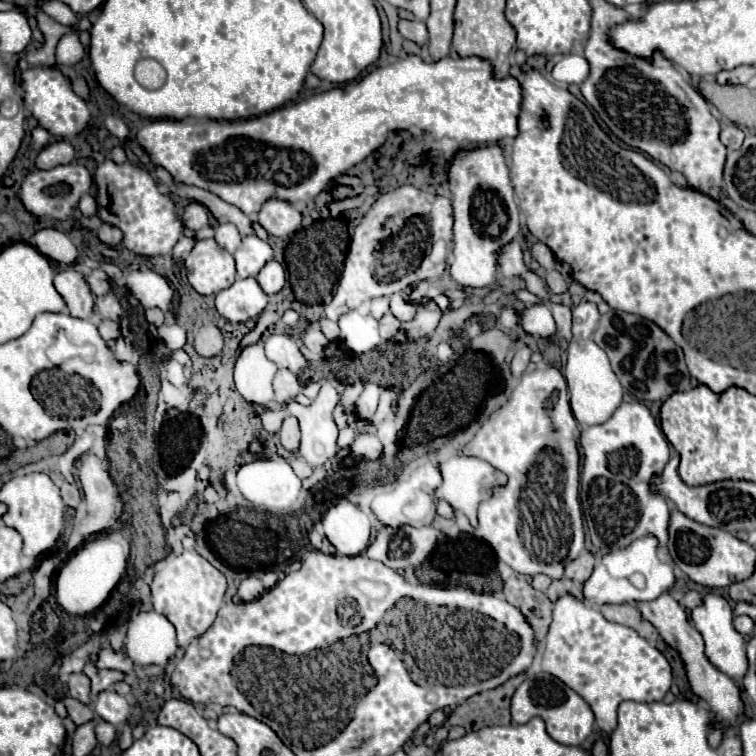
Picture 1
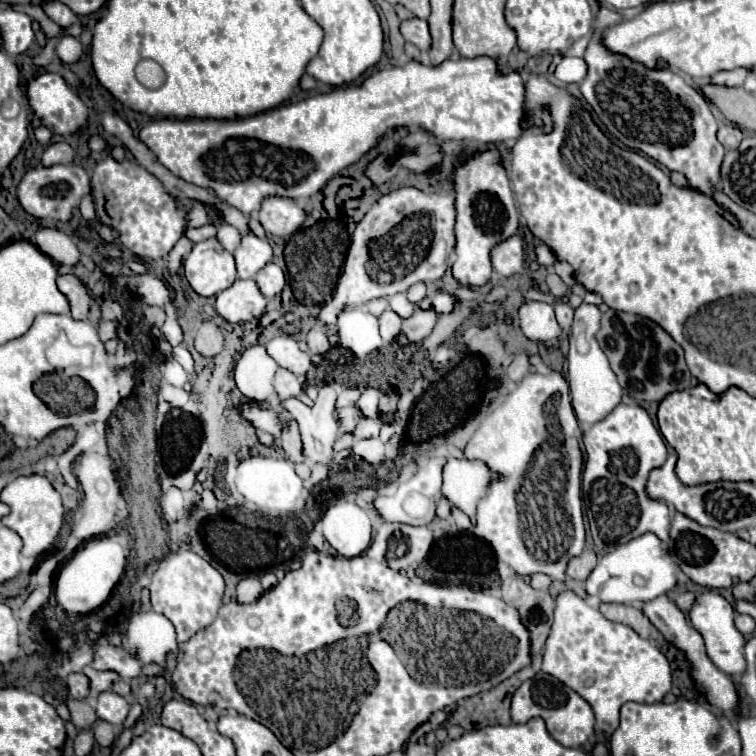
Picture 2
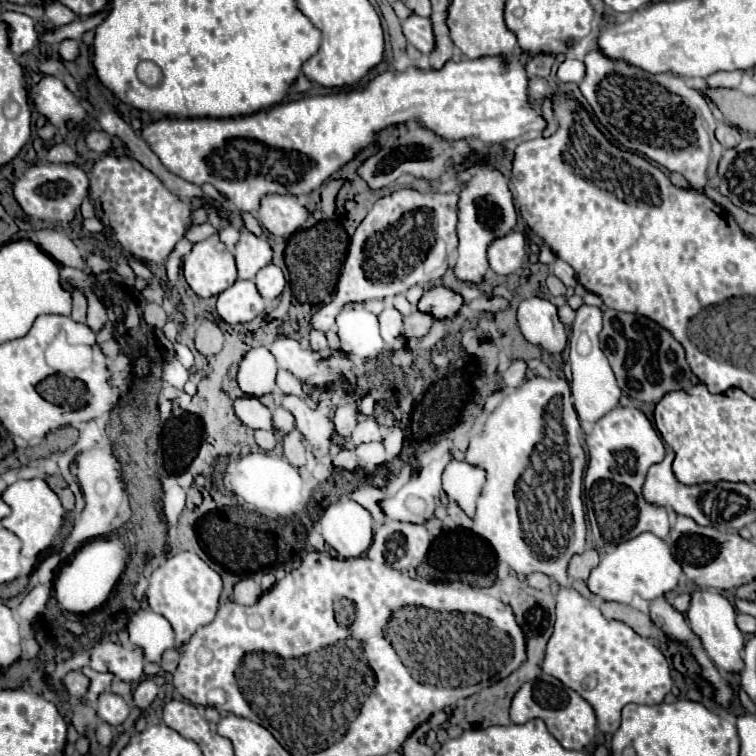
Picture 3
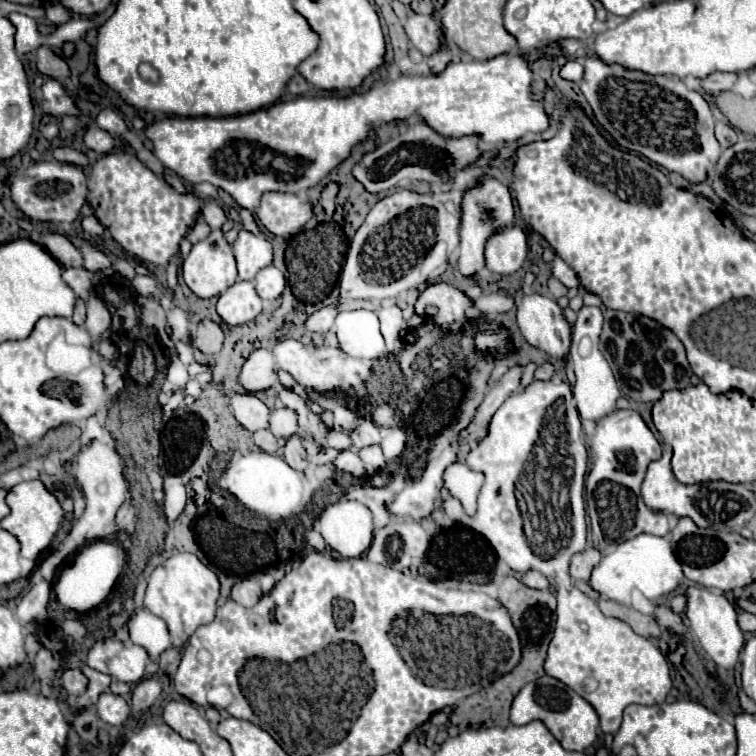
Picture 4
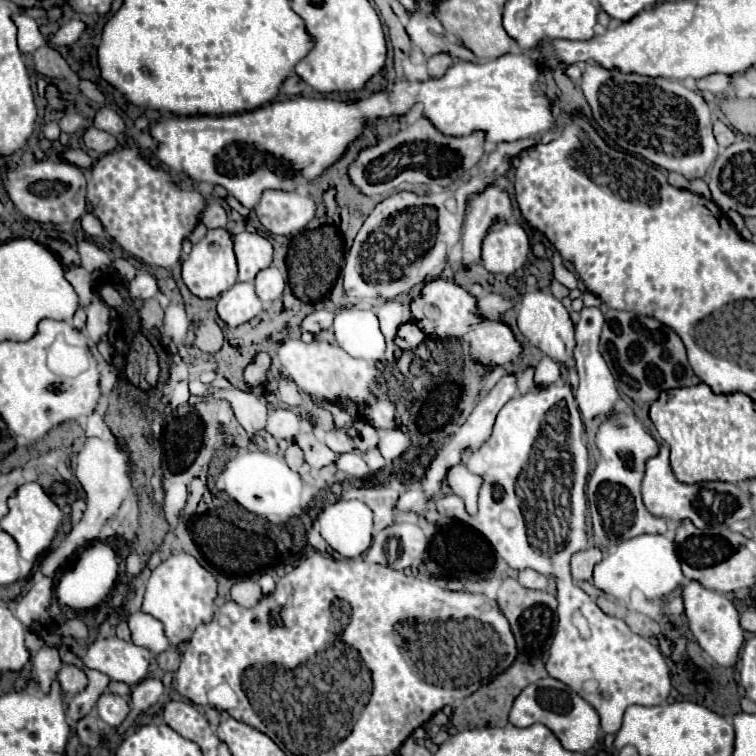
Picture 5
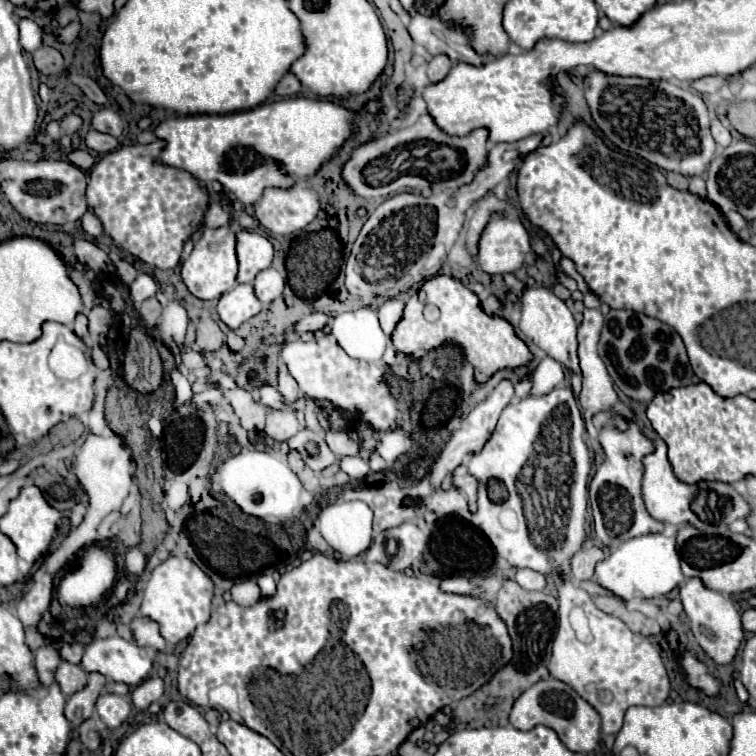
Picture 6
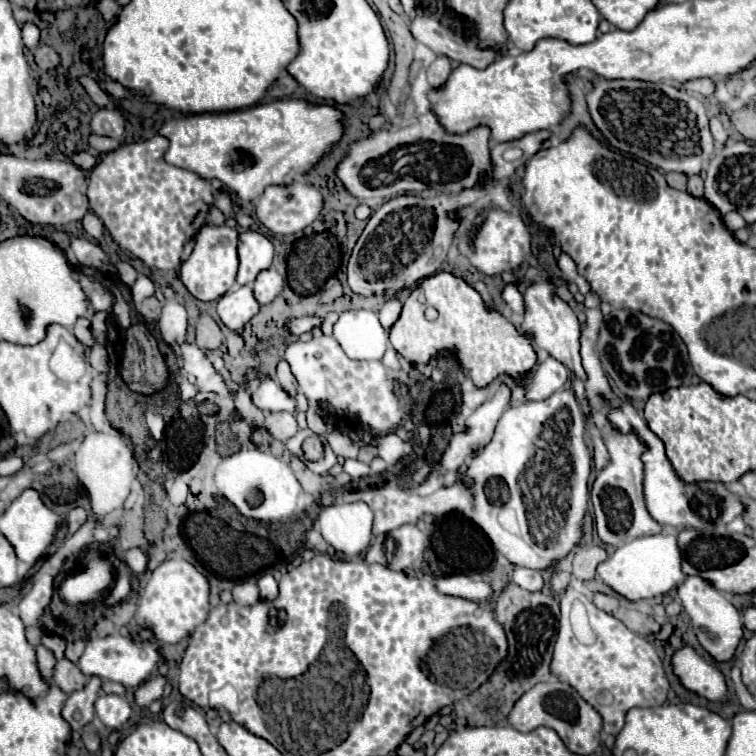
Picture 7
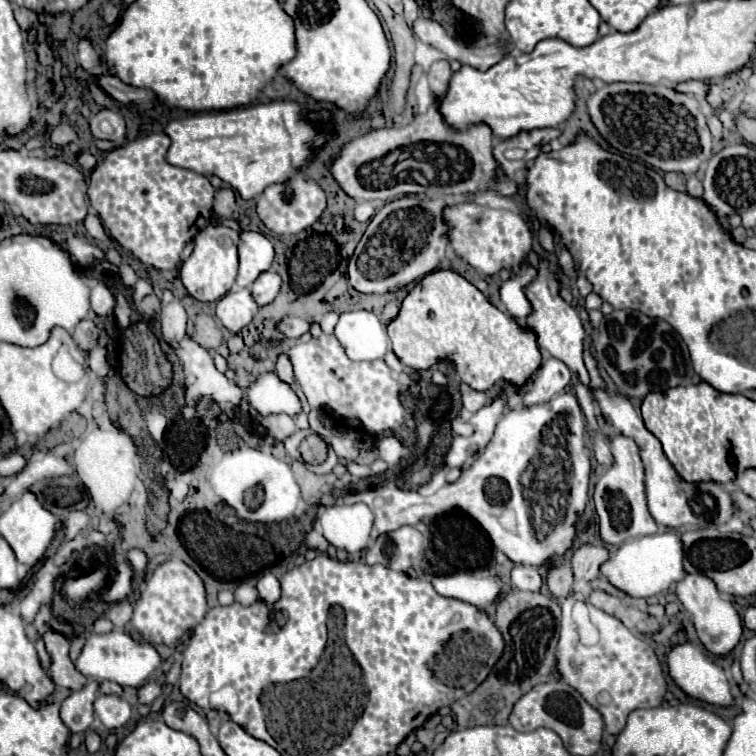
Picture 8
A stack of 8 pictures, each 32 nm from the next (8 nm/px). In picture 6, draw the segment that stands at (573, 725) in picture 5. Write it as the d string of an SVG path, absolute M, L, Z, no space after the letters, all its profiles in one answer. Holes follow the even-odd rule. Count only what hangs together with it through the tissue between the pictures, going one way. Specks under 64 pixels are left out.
M550 678L550 680L542 680L536 682L534 686L530 686L516 702L514 708L510 712L510 724L518 730L532 730L536 726L548 726L552 728L562 744L578 754L588 754L592 752L598 742L600 742L600 714L568 684Z

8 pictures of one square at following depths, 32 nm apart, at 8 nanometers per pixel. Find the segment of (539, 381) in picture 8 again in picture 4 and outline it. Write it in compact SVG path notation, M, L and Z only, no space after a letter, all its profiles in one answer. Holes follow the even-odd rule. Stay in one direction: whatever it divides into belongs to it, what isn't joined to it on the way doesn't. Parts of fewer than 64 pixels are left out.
M544 360L542 364L538 364L536 374L534 374L536 380L552 380L554 376L556 376L556 368L554 368L554 364L548 362L548 360Z

